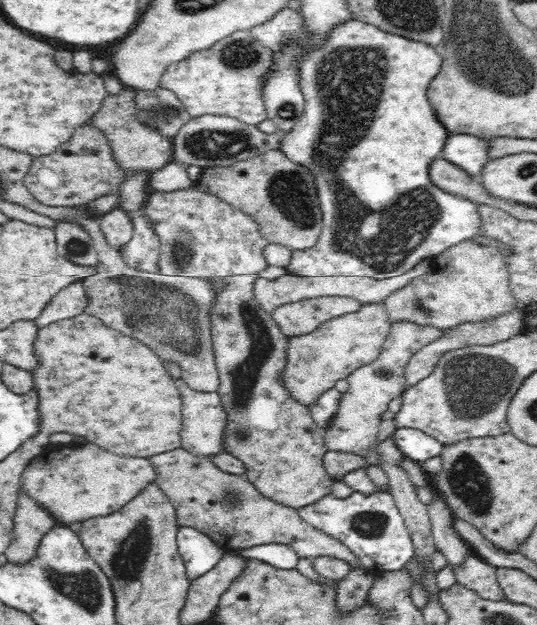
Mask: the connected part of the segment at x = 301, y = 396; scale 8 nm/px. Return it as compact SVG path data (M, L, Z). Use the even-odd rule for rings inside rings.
M383 301L364 303L356 313L324 322L308 335L288 337L286 367L280 375L282 384L288 388L290 396L303 406L315 404L319 395L334 388L338 379L347 379L355 369L378 359L391 323Z

